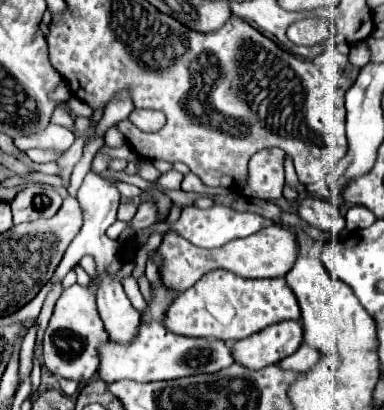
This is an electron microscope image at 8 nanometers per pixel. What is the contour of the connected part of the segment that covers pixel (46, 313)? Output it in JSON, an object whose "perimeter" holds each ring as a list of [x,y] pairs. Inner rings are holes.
{"perimeter":[[[57,282],[47,295],[44,304],[42,306],[41,312],[37,318],[39,328],[37,332],[36,343],[39,343],[43,340],[44,332],[52,316],[54,306],[59,296],[61,295],[62,291],[63,289],[61,282]]]}

